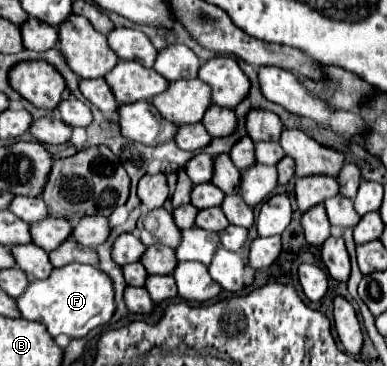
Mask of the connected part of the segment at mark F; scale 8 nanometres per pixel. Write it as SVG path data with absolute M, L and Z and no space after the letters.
M82 263L54 267L48 279L32 279L28 289L16 297L16 307L24 319L44 323L52 337L64 333L72 339L84 337L90 329L108 323L116 309L110 277L98 267Z

